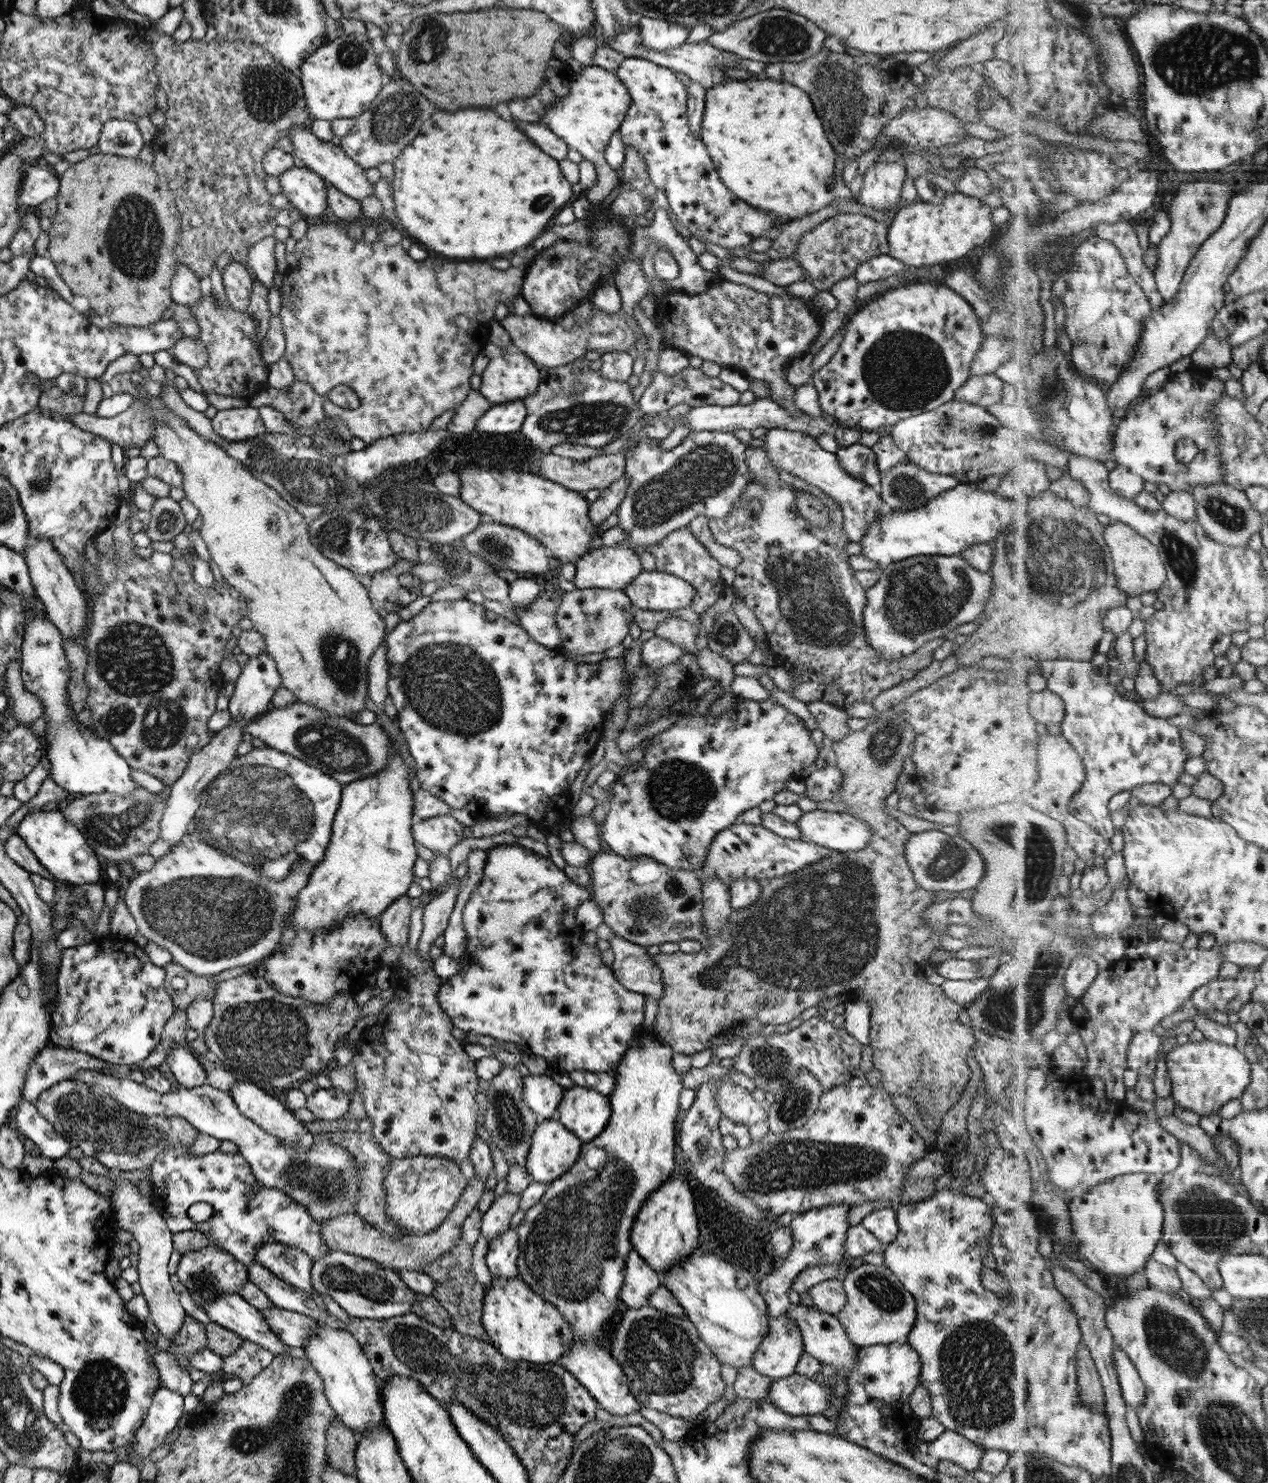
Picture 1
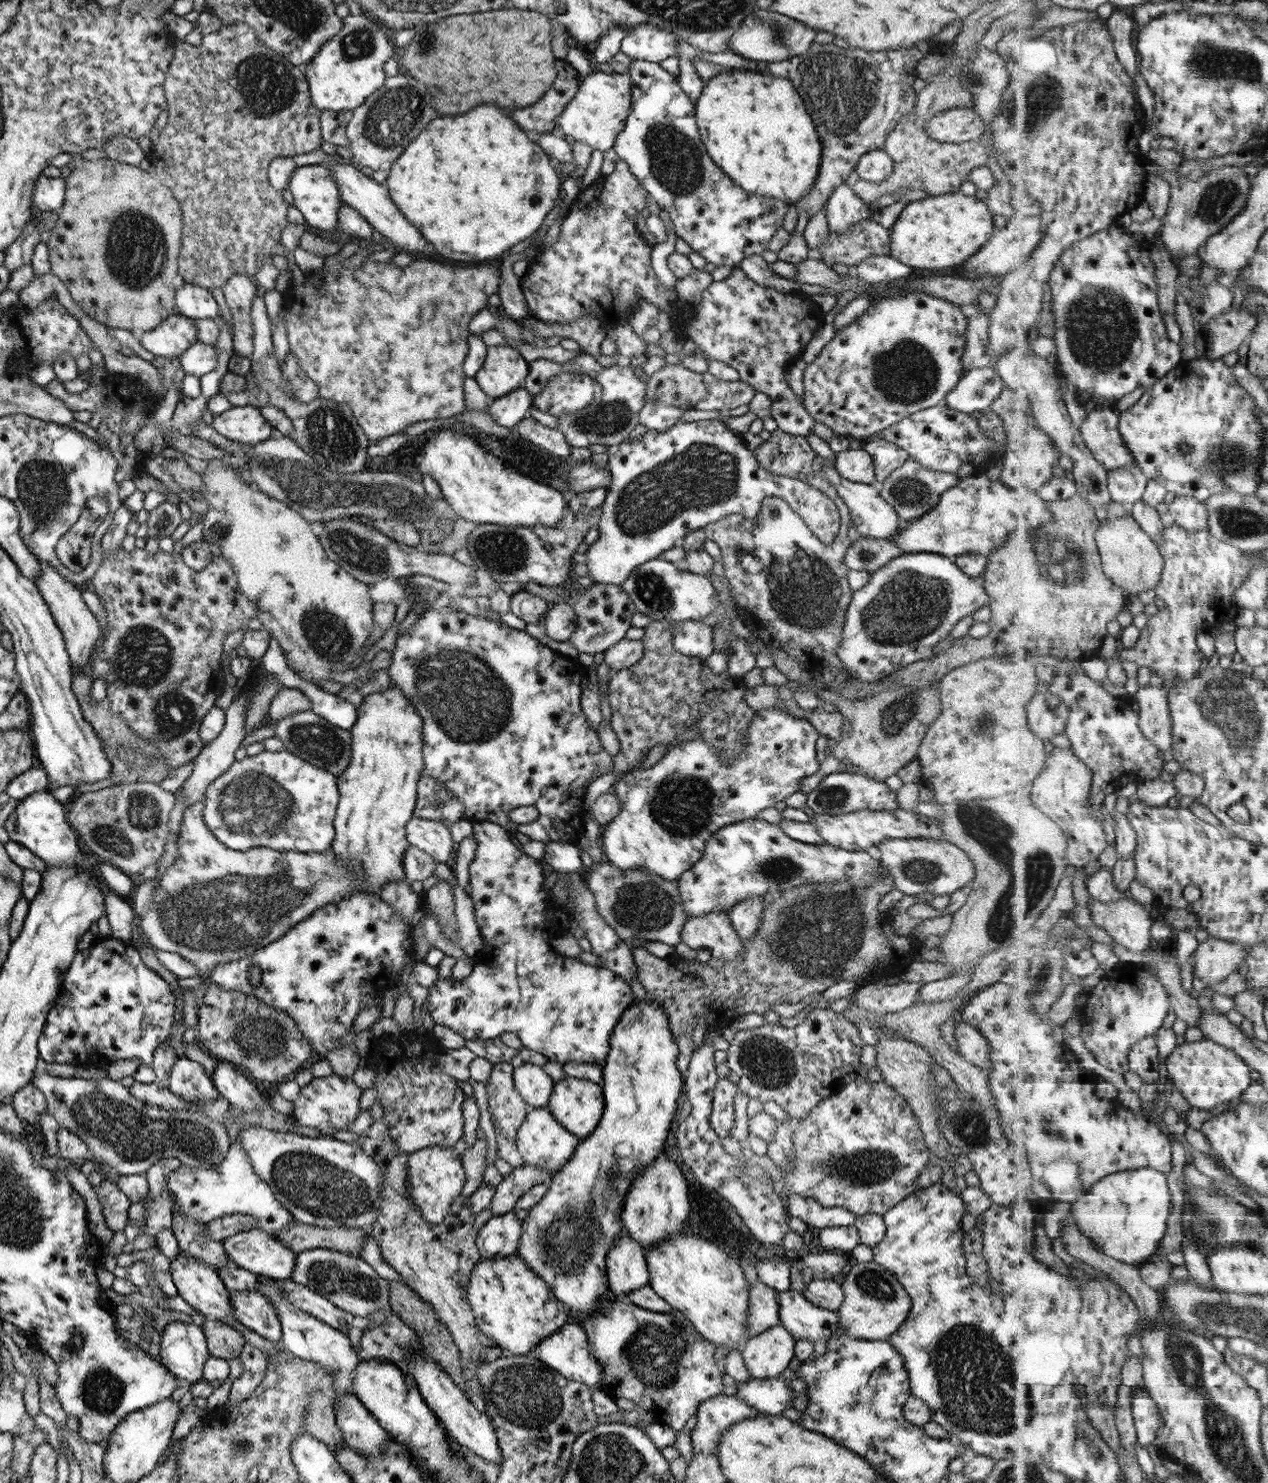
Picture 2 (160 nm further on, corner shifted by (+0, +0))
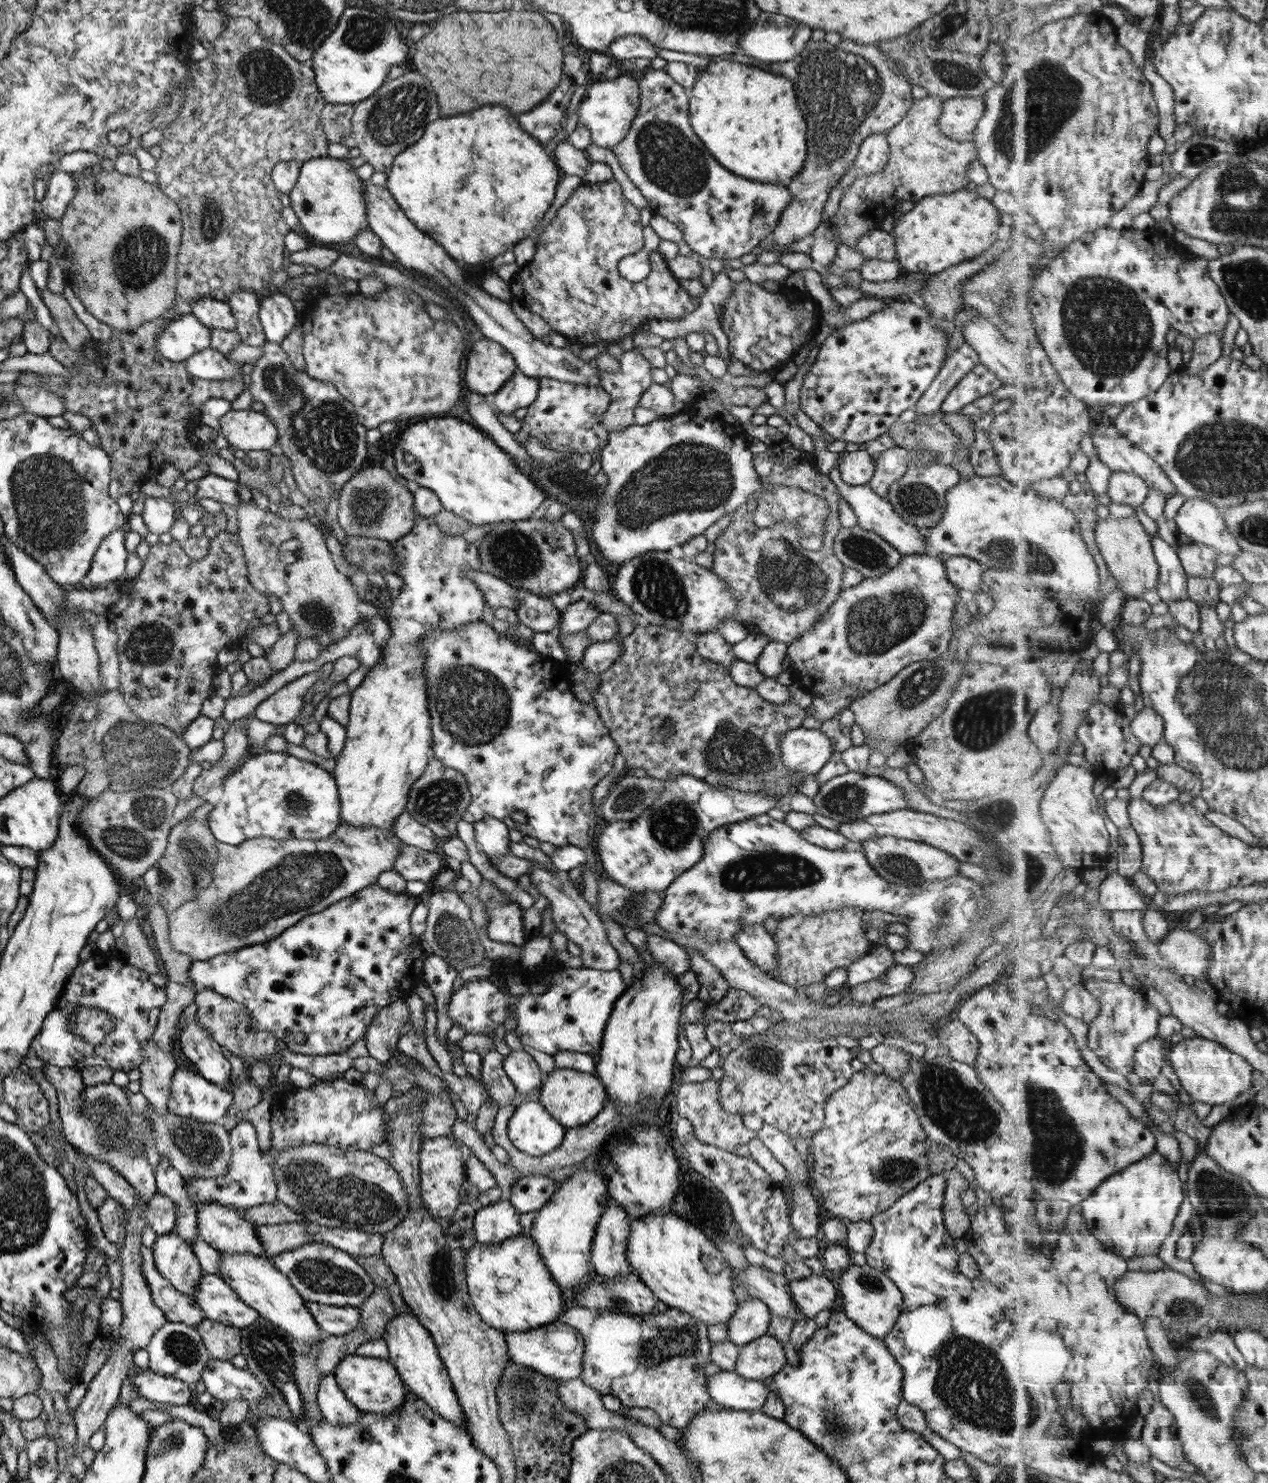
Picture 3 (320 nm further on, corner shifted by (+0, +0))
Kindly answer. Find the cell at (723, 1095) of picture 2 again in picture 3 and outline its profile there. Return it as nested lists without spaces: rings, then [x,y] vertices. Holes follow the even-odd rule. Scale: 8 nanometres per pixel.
[[[708,1079],[702,1082],[695,1083],[677,1083],[674,1088],[675,1108],[679,1113],[680,1118],[685,1118],[692,1127],[692,1134],[694,1134],[697,1141],[716,1147],[721,1151],[733,1153],[733,1149],[739,1145],[747,1145],[749,1140],[755,1136],[753,1131],[747,1130],[742,1124],[739,1116],[725,1113],[719,1105],[719,1081]]]

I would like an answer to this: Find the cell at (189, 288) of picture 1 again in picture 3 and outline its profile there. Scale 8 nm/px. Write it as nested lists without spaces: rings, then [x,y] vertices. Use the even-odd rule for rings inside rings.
[[[204,296],[190,305],[193,315],[208,329],[235,330],[236,320],[226,302]]]

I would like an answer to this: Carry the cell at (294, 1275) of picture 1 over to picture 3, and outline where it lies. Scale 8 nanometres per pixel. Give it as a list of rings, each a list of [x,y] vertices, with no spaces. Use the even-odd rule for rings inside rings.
[[[199,1201],[193,1205],[197,1215],[198,1237],[203,1242],[217,1250],[272,1258],[264,1256],[254,1226],[243,1222],[238,1211],[213,1201]]]

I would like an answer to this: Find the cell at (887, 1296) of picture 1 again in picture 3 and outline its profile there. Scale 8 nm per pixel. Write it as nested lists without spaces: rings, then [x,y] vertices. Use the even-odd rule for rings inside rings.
[[[851,1264],[841,1271],[838,1293],[843,1302],[843,1313],[865,1334],[882,1339],[893,1327],[902,1305],[900,1290],[884,1274],[870,1266]]]

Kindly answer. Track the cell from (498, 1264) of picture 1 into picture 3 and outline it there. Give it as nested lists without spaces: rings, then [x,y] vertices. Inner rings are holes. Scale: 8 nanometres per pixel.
[[[500,1198],[493,1204],[477,1206],[473,1220],[477,1243],[498,1243],[523,1233],[519,1225],[520,1213],[513,1209],[508,1199]]]

